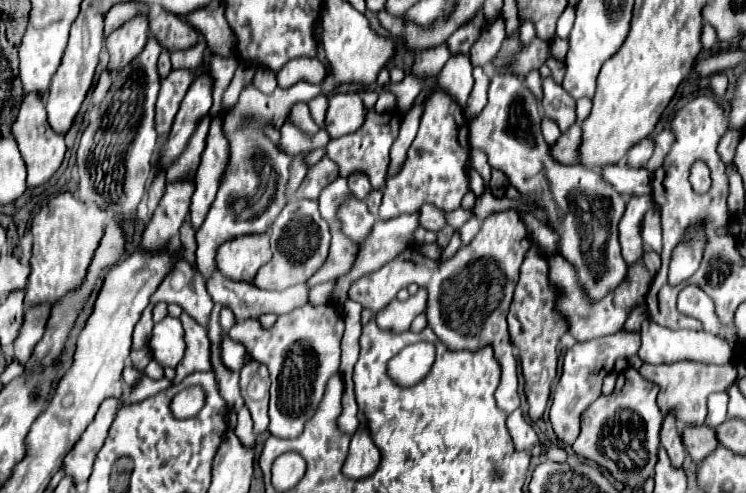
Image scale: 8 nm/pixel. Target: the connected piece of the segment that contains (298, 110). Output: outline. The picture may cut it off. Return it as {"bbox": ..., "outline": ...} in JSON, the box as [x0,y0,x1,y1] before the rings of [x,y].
{"bbox":[289,104,319,134],"outline":[[[297,104],[293,106],[291,114],[289,114],[289,120],[293,120],[301,130],[309,132],[309,134],[315,134],[319,130],[319,126],[313,122],[311,118],[311,112],[309,112],[309,106],[307,104]]]}

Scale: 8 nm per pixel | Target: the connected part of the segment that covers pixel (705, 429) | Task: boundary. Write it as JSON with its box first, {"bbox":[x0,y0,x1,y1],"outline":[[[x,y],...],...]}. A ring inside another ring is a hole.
{"bbox":[683,426,719,464],"outline":[[[687,426],[687,428],[683,428],[683,442],[685,442],[687,452],[691,454],[695,464],[699,464],[705,456],[709,456],[719,446],[715,430],[709,426]]]}

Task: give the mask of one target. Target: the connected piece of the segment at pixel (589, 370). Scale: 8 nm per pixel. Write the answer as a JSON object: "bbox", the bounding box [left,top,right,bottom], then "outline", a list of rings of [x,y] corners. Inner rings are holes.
{"bbox":[549,328,641,446],"outline":[[[623,328],[623,330],[609,334],[609,336],[601,336],[601,338],[587,340],[587,342],[575,342],[565,352],[563,374],[559,378],[555,392],[553,392],[553,404],[551,404],[551,410],[549,410],[553,430],[555,430],[555,434],[561,442],[565,442],[567,446],[575,442],[575,438],[579,436],[579,418],[581,418],[583,410],[599,398],[603,378],[609,372],[613,372],[613,366],[619,358],[629,360],[631,356],[635,356],[639,346],[641,346],[639,332],[627,332]]]}

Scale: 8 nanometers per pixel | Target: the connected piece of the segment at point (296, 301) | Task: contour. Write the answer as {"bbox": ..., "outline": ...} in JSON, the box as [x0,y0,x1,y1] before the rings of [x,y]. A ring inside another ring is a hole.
{"bbox":[207,270,309,322],"outline":[[[215,270],[211,278],[207,278],[207,290],[209,290],[213,302],[219,302],[221,306],[227,306],[235,314],[237,322],[243,322],[243,320],[249,320],[249,318],[257,320],[261,314],[267,314],[267,312],[273,312],[273,314],[281,316],[281,314],[287,314],[293,308],[299,308],[299,306],[309,302],[309,288],[307,288],[307,284],[297,284],[291,290],[283,290],[283,292],[257,290],[255,286],[249,286],[247,282],[235,282],[235,280],[225,278],[219,270]]]}

